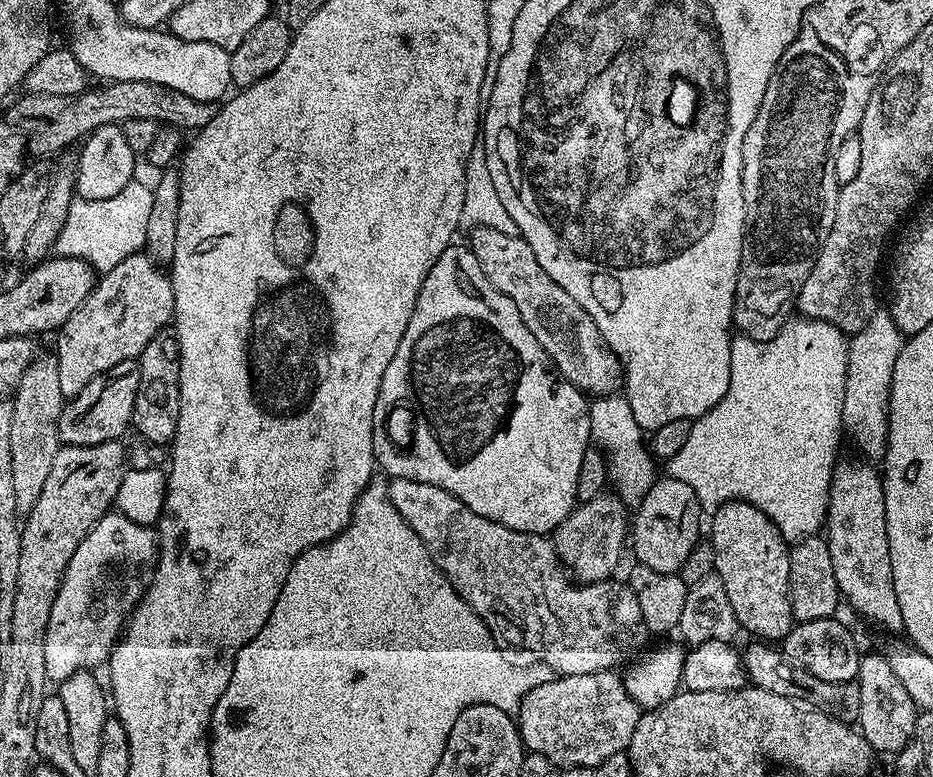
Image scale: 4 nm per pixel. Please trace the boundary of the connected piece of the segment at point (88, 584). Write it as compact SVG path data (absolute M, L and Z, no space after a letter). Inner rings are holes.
M109 511L96 523L94 530L86 534L84 541L74 550L70 566L66 566L58 594L54 598L54 610L50 610L50 622L46 626L46 674L48 680L59 682L85 670L107 665L108 656L120 639L124 625L136 604L144 597L158 555L158 536L149 525L130 522L119 512Z

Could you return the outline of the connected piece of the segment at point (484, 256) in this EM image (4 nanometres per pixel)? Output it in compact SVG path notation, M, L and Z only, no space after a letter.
M473 228L469 236L472 237L466 240L467 247L471 248L474 258L478 258L482 274L518 306L526 330L538 338L542 350L555 362L561 376L592 398L615 393L622 384L620 358L610 350L590 314L538 266L538 258L534 258L534 250L530 250L525 240L519 234L511 236L489 228Z

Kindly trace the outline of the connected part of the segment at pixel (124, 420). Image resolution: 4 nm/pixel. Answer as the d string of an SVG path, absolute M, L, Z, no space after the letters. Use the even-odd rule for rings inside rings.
M136 360L118 362L106 374L98 374L77 396L65 403L58 418L58 438L61 445L98 446L102 442L120 440L124 431L129 431L134 414L134 398L138 398L138 374L140 365Z

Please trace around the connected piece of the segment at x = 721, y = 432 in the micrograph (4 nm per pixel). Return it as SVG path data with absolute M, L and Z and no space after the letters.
M792 318L785 323L784 327L780 329L780 333L769 340L752 340L748 336L737 335L732 342L732 349L730 350L730 386L728 392L722 398L722 402L718 402L718 406L710 409L705 416L701 416L699 420L692 421L692 429L690 430L690 438L686 438L686 443L682 446L682 450L678 450L678 454L674 454L674 458L670 458L666 462L667 475L672 476L678 482L686 482L686 486L690 486L690 490L694 490L694 494L698 498L701 509L715 510L720 508L726 502L731 500L744 500L748 504L758 506L758 510L762 510L762 514L766 514L774 522L774 526L778 526L778 530L784 535L785 540L795 542L806 538L807 536L817 535L825 527L828 518L828 495L830 494L830 486L832 485L832 471L836 469L838 463L838 455L836 451L840 448L840 432L845 431L844 427L844 399L846 398L846 366L848 365L848 345L850 343L849 337L840 329L836 328L830 322L825 320L810 320L807 318Z

